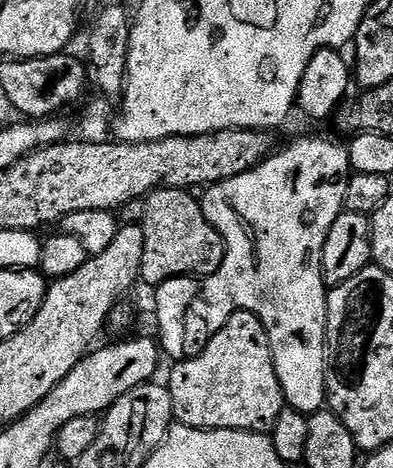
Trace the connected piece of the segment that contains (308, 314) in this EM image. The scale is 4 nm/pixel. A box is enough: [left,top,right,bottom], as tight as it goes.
[154,138,353,415]

